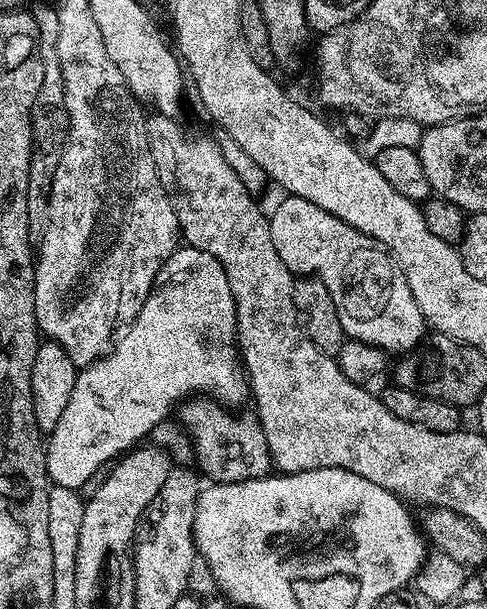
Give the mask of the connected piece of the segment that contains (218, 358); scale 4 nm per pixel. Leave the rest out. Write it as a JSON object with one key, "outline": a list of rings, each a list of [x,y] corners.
{"outline":[[[189,247],[175,249],[158,273],[156,288],[133,314],[134,326],[117,338],[116,344],[104,357],[85,366],[72,387],[72,396],[60,415],[60,423],[48,435],[46,476],[53,484],[81,490],[88,479],[103,472],[102,464],[113,462],[119,455],[135,448],[149,438],[156,423],[167,420],[183,399],[195,395],[210,395],[219,405],[238,407],[248,397],[248,378],[240,360],[236,303],[224,267],[208,251]]]}

